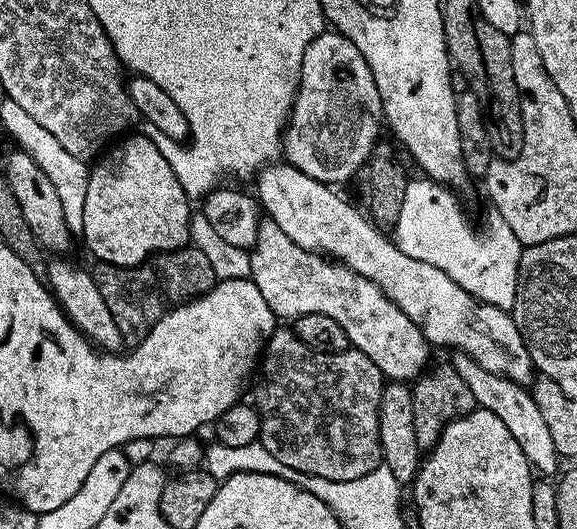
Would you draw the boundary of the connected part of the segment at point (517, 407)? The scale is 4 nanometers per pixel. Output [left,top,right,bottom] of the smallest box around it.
[450,352,560,476]

